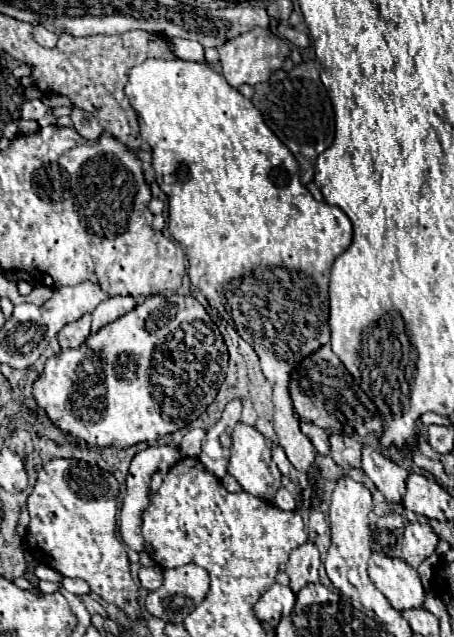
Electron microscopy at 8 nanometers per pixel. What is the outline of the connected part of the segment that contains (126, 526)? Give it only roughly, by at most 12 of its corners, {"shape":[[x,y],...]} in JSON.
{"shape":[[175,445],[139,451],[129,467],[119,533],[127,547],[143,551],[141,515],[149,505],[149,479]]}

